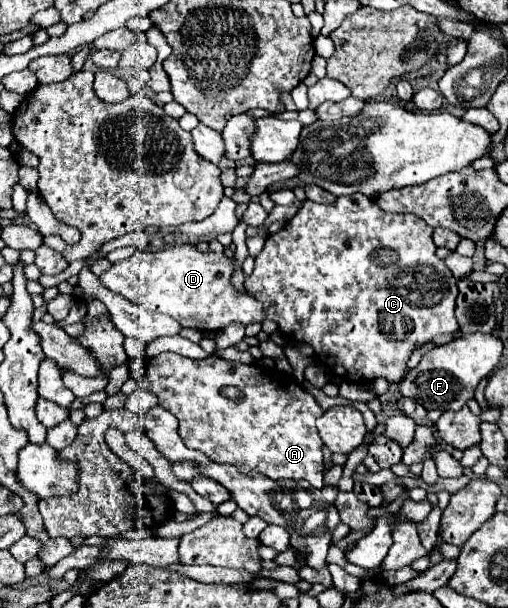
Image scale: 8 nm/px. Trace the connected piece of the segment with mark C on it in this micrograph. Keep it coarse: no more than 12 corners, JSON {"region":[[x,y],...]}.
{"region":[[304,201],[244,287],[346,381],[458,329],[432,227]]}

